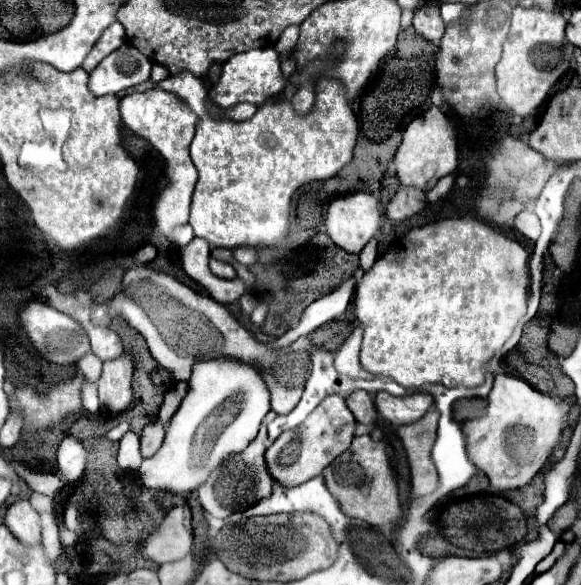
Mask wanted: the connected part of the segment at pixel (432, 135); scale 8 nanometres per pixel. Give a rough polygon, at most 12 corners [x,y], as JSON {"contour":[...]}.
{"contour":[[412,119],[394,157],[402,185],[430,191],[458,167],[452,119]]}

